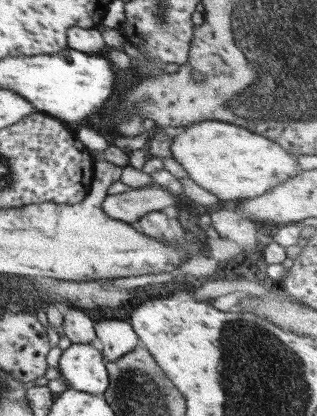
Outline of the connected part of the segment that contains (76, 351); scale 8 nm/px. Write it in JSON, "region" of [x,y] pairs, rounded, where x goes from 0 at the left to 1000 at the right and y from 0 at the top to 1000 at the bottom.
{"region":[[[306,822],[224,827],[186,863],[183,887],[221,933],[322,950],[344,925],[334,865]]]}

